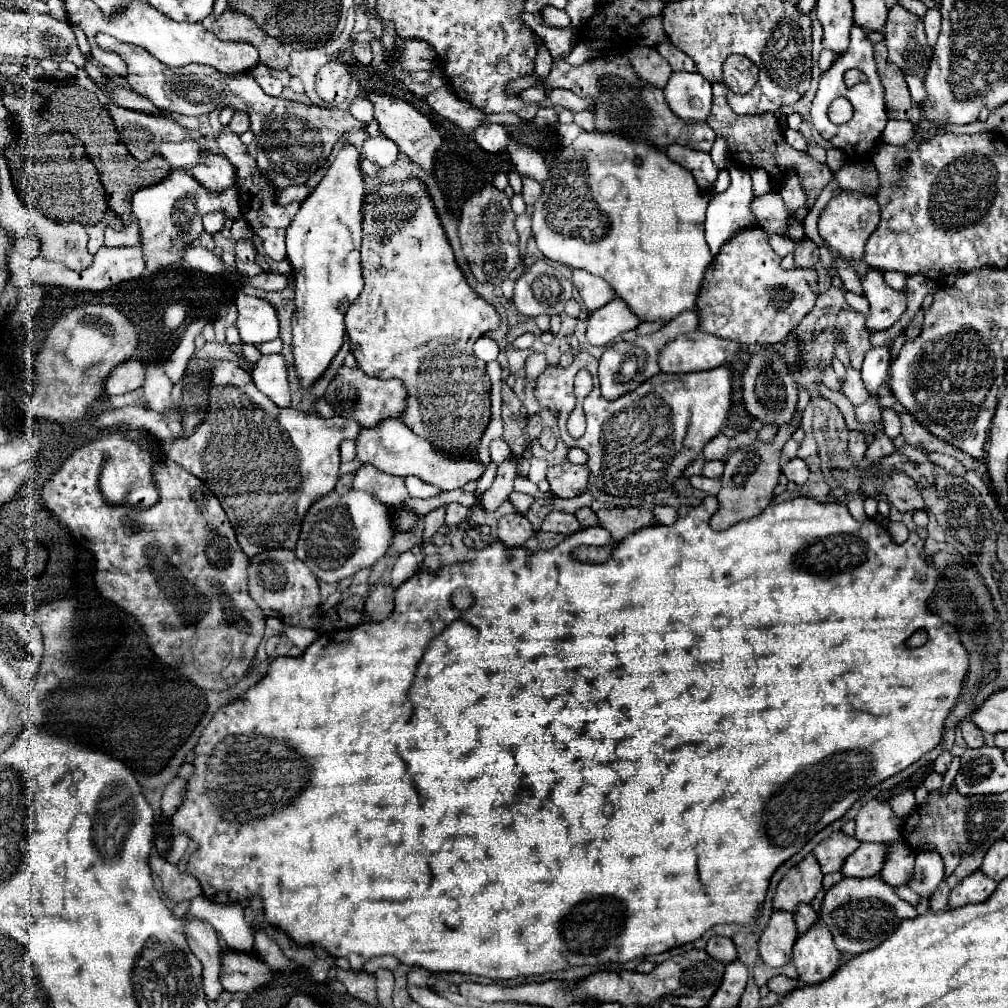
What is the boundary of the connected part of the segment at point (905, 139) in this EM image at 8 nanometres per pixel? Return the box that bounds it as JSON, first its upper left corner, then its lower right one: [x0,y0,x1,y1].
[883,120,917,146]

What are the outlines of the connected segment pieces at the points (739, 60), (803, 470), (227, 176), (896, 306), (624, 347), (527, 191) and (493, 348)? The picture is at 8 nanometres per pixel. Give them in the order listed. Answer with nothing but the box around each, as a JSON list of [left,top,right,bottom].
[[707,56,833,208],[783,458,809,486],[193,150,235,192],[863,268,907,332],[599,310,699,400],[521,176,542,206],[475,336,499,362]]

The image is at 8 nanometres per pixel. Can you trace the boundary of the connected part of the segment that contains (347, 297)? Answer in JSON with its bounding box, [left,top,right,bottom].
[285,144,365,394]

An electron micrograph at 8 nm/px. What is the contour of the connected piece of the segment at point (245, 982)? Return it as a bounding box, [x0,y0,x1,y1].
[221,952,273,992]

